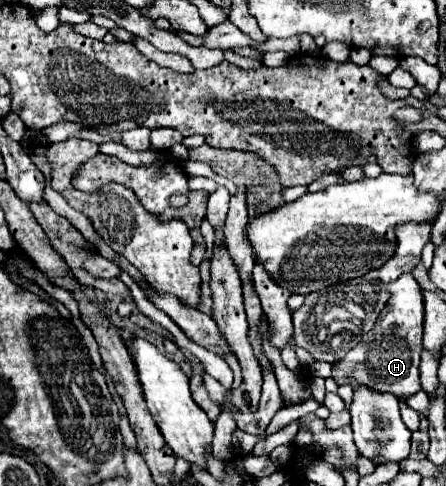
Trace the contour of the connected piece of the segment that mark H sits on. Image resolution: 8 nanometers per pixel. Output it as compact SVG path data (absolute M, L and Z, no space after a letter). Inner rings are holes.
M412 274L400 276L390 284L388 306L380 312L374 328L352 348L340 362L332 366L332 380L352 388L366 386L374 392L390 392L396 398L410 398L420 390L418 364L422 354L424 330L424 296Z

